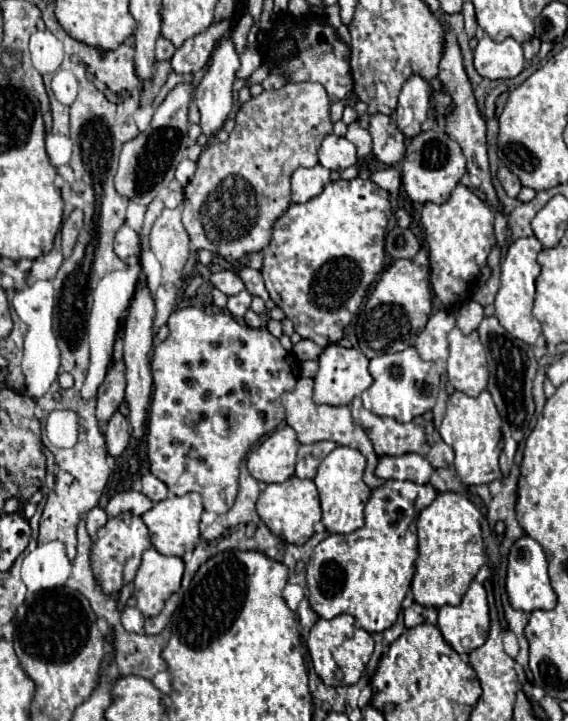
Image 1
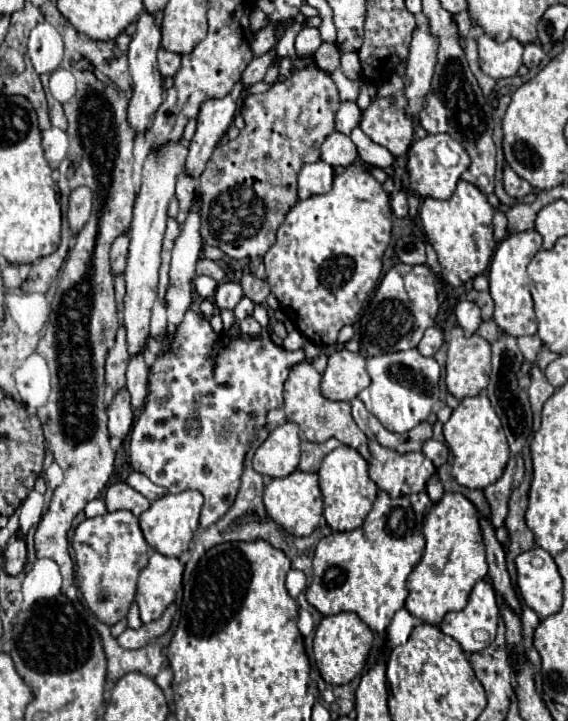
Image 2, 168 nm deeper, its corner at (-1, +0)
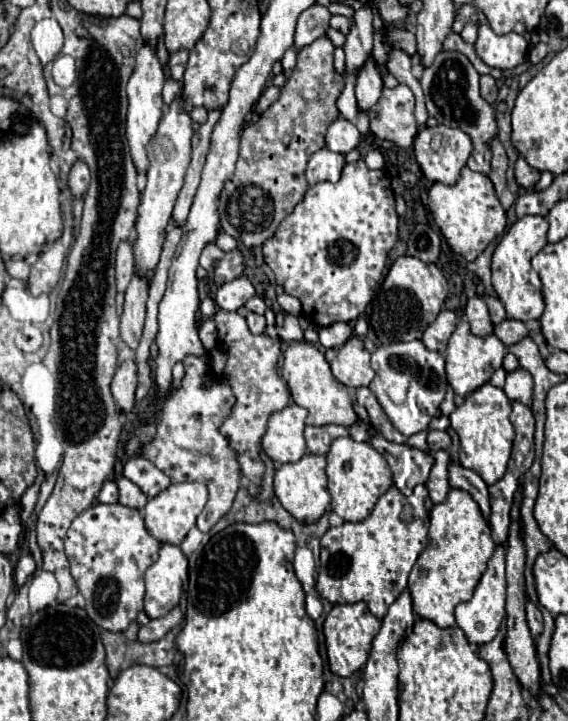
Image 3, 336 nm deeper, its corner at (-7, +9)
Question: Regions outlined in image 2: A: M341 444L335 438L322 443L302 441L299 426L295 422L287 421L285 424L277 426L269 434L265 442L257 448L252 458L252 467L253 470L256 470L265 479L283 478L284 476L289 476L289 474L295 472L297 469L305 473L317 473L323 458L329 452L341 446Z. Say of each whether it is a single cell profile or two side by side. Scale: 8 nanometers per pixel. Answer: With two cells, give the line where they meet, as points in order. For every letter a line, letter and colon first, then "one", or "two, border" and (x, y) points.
A: two, border (302, 441), (299, 444), (298, 468)

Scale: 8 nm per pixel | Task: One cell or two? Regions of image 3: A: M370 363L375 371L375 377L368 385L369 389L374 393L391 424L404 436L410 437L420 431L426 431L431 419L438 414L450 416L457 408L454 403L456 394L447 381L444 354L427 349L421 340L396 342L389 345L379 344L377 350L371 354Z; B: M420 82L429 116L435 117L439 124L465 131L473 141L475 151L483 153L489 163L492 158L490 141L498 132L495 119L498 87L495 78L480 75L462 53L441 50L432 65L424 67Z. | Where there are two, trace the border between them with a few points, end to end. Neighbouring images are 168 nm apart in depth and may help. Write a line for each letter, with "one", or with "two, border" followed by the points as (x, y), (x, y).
A: two, border (448, 384), (437, 410), (439, 413)
B: two, border (480, 75), (479, 93), (494, 107)

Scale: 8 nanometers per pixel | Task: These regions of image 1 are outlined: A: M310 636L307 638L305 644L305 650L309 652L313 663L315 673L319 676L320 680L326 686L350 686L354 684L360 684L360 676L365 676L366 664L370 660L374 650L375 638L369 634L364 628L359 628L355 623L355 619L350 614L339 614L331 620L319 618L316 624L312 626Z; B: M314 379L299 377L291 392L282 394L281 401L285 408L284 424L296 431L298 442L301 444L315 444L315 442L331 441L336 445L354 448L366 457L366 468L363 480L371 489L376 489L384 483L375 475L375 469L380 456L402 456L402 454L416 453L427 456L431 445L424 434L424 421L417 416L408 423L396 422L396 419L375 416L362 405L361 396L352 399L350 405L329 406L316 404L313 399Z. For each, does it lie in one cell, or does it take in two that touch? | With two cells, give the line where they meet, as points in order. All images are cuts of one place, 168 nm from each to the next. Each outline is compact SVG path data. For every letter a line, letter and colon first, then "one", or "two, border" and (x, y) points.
A: one
B: two, border (349, 405), (348, 407), (353, 419), (367, 435), (374, 451), (379, 456)

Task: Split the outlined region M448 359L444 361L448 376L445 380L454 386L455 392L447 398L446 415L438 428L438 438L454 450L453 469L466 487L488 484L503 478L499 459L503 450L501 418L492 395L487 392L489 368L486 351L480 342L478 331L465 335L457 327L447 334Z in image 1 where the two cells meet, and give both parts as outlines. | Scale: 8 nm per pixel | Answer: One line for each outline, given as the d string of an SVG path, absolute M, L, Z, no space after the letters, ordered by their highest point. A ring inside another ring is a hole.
M454 327L448 332L447 339L449 354L443 363L448 372L445 380L454 386L455 391L467 396L475 397L487 391L489 368L478 331L465 335Z
M455 391L447 398L446 415L438 428L438 438L454 450L453 469L466 487L488 484L503 478L499 459L503 450L501 418L492 395L483 391L475 397Z

